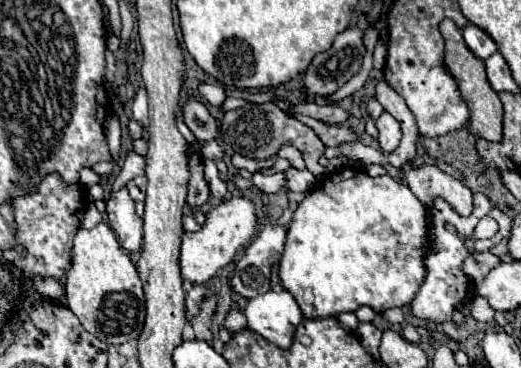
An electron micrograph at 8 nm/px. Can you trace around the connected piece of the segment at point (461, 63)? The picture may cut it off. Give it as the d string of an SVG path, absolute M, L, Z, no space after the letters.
M444 19L440 23L440 33L444 37L444 67L446 71L454 77L454 81L458 83L460 95L466 101L468 109L470 109L470 119L468 119L468 131L472 135L478 135L486 141L500 141L500 129L502 129L502 105L500 99L496 95L496 91L488 85L486 79L486 71L484 71L484 63L480 59L476 59L472 55L472 51L464 45L462 39L462 31L460 27L456 27L456 23L452 19Z

